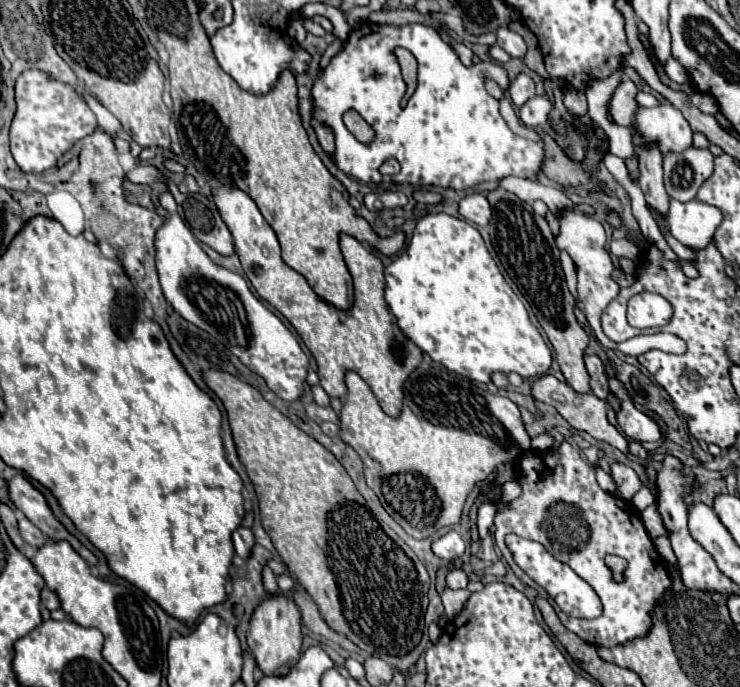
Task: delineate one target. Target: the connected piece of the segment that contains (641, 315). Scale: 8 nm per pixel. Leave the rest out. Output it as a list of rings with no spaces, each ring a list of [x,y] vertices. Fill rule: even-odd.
[[[653,292],[635,294],[627,304],[627,320],[635,328],[665,326],[673,316],[671,304]]]

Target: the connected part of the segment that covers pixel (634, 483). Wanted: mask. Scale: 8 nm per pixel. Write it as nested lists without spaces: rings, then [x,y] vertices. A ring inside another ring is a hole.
[[[611,464],[611,478],[617,484],[617,496],[625,502],[631,502],[633,494],[643,486],[641,480],[637,478],[637,474],[633,472],[633,468],[625,466],[625,464]]]

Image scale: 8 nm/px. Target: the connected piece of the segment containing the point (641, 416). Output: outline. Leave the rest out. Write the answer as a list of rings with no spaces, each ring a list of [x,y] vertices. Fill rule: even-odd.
[[[617,378],[609,380],[609,388],[621,400],[621,414],[617,414],[617,422],[619,422],[619,428],[623,430],[625,436],[629,436],[633,440],[661,438],[661,430],[659,430],[657,422],[651,420],[645,412],[639,412],[635,408],[631,394],[623,388],[623,384]]]

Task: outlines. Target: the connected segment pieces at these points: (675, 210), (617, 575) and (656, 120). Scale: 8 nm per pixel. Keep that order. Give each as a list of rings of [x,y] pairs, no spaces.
[[[671,200],[667,210],[667,224],[671,234],[687,248],[705,248],[721,222],[721,210],[701,200]]]
[[[607,556],[607,558],[605,558],[605,564],[609,566],[609,570],[611,570],[611,574],[613,574],[613,580],[615,580],[615,582],[621,582],[627,561],[619,558],[619,556]]]
[[[669,102],[657,108],[637,108],[637,130],[641,132],[633,136],[635,144],[645,144],[659,140],[659,148],[663,154],[667,152],[683,152],[691,146],[693,130],[683,114],[673,108]]]

